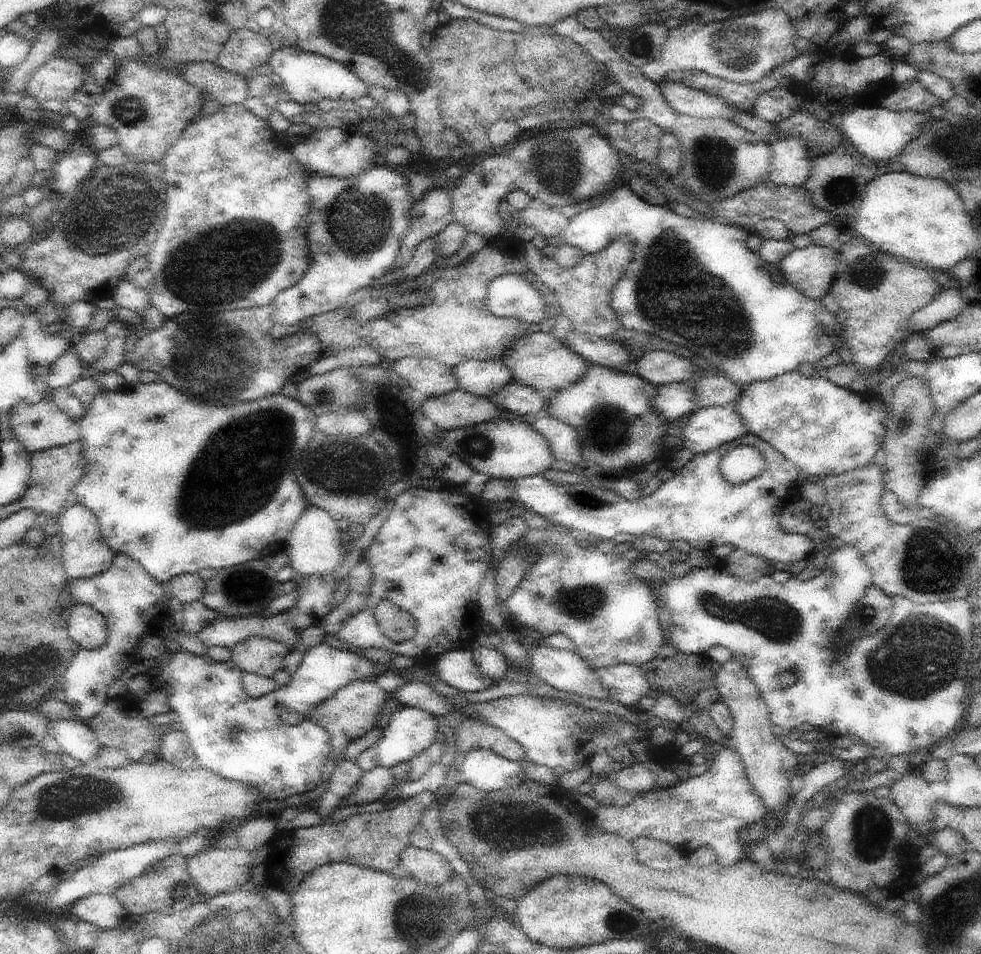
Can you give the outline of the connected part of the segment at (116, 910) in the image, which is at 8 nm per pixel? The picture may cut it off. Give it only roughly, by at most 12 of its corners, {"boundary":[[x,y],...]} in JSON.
{"boundary":[[114,895],[83,896],[70,907],[76,921],[102,930],[128,914]]}

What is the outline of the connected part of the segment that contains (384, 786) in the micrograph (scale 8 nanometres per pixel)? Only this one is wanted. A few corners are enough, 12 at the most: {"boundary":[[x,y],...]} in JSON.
{"boundary":[[391,769],[363,772],[339,807],[382,800],[394,787]]}

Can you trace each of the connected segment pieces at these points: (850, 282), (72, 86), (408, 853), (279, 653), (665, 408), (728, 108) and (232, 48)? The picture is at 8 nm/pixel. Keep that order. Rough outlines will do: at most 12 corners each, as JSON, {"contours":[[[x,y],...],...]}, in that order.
{"contours":[[[856,234],[830,294],[861,371],[940,294],[926,266]],[[54,54],[30,77],[38,101],[66,102],[86,81],[74,59]],[[408,845],[401,861],[408,875],[430,886],[448,883],[445,856]],[[266,637],[233,646],[244,672],[272,678],[294,649]],[[693,383],[659,386],[650,406],[670,424],[698,410]],[[664,77],[658,84],[676,111],[730,119],[724,99]],[[242,26],[217,62],[244,76],[268,63],[269,37]]]}

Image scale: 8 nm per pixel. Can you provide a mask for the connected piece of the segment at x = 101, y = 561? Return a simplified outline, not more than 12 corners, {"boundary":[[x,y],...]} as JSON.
{"boundary":[[76,503],[60,516],[70,580],[106,572],[116,556],[98,517]]}

